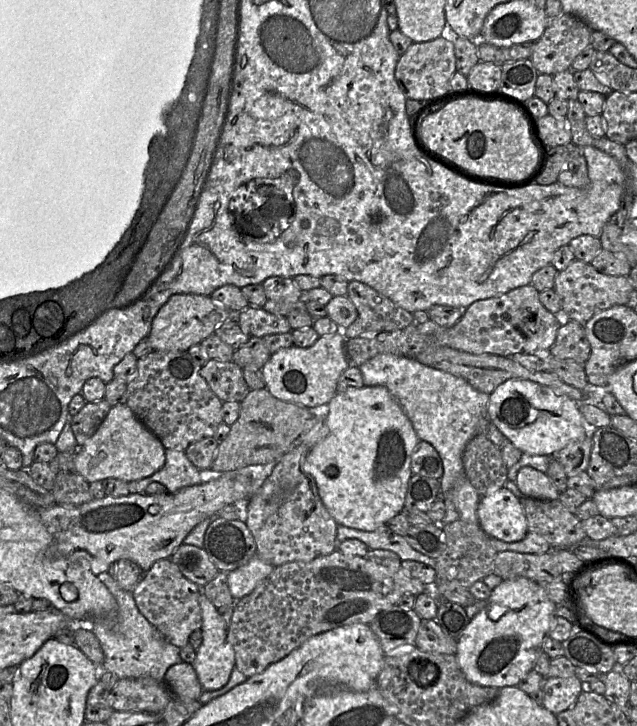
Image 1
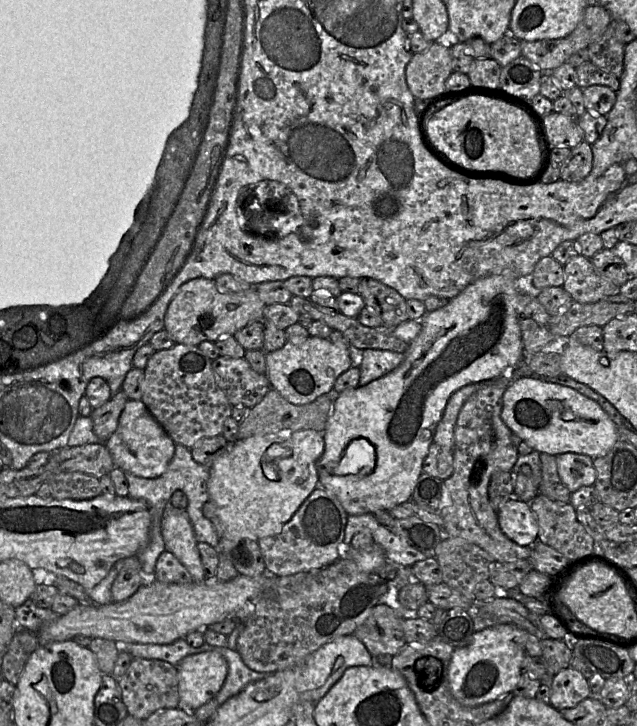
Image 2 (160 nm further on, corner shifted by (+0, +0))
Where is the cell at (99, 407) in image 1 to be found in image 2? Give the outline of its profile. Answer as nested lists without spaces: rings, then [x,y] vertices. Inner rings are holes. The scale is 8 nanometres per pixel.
[[[118,391],[102,406],[92,410],[90,417],[93,421],[93,431],[102,442],[115,432],[119,417],[129,399],[123,391]]]

